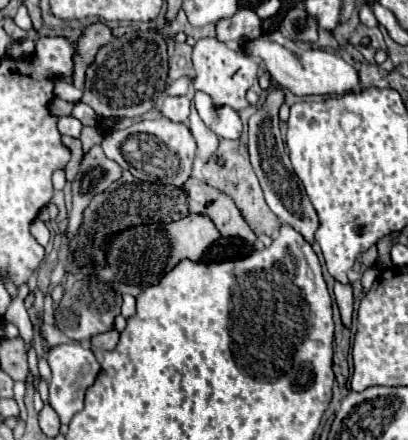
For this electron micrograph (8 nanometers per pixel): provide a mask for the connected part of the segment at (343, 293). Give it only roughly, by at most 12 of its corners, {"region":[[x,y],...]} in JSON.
{"region":[[334,283],[334,297],[342,321],[352,321],[352,285]]}

